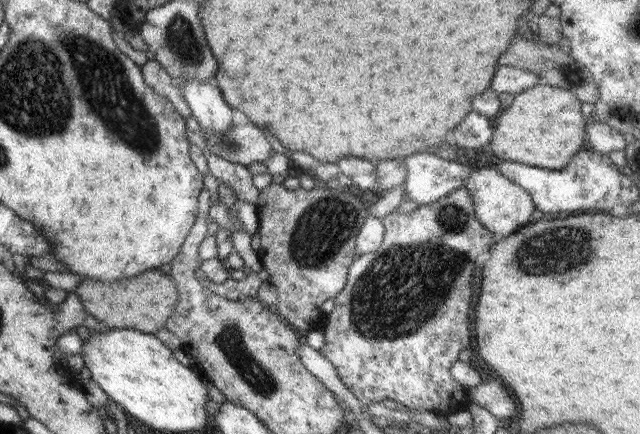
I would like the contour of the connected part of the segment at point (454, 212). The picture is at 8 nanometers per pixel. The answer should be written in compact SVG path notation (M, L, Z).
M465 186L410 213L394 211L382 221L384 241L377 250L356 256L349 265L345 286L335 296L334 308L321 330L325 342L319 351L333 364L343 384L364 408L369 402L381 403L388 398L413 410L429 410L445 416L455 410L467 410L470 401L466 389L453 379L449 369L471 340L469 314L473 284L479 278L477 256L488 252L498 236L479 222Z

